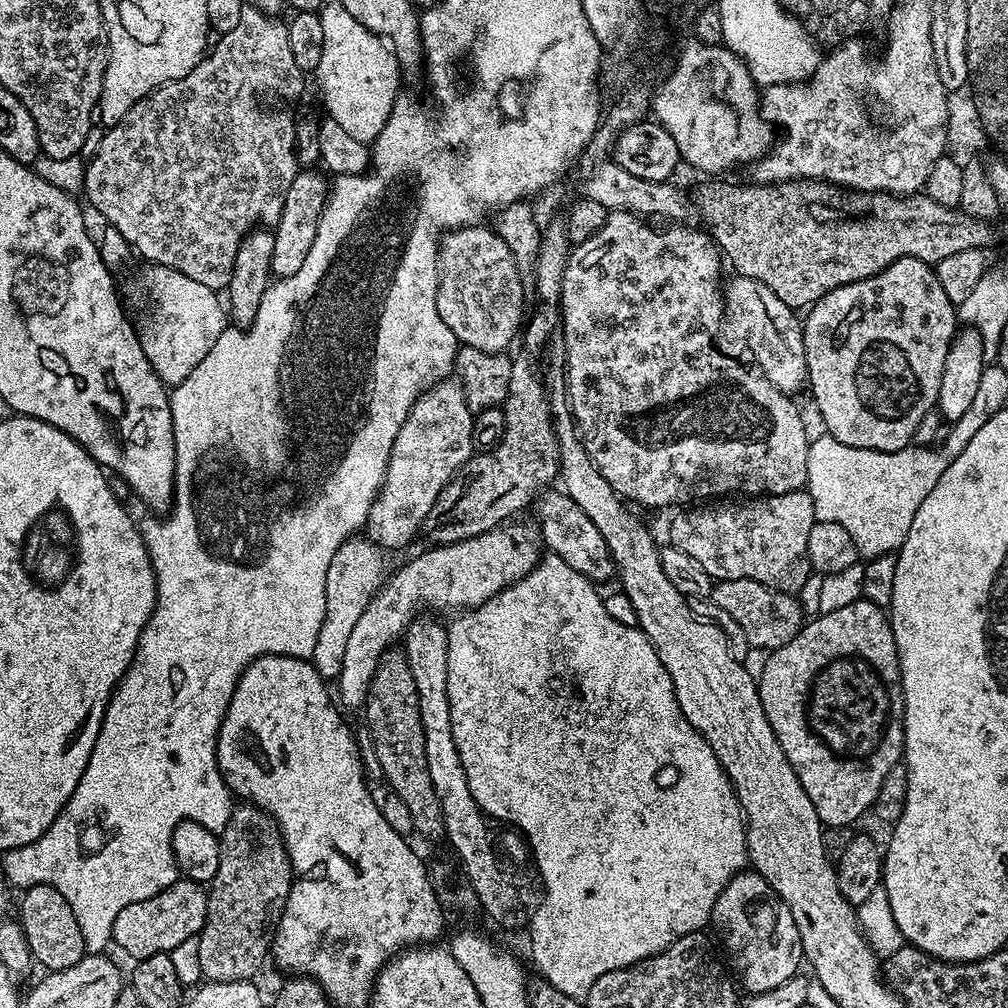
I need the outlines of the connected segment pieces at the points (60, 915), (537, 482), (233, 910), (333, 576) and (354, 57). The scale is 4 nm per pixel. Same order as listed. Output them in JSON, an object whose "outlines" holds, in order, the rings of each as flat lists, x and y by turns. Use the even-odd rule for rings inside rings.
{"outlines":[[[35,884,23,889,21,896,24,897,21,900,19,897,18,900,18,912,20,908,18,921,25,932,26,942,29,943,29,950,33,961,37,965,40,963,44,967,44,970,48,972,66,970,79,962,86,954,84,947,84,926,78,922,78,918,74,918,74,910,70,910,70,902,66,902,66,898,62,898,62,894,58,894,58,890,54,890,52,884]],[[524,352,513,359,510,366,510,390,506,390,506,398,502,405,504,410,504,433,496,445,487,450,477,451,471,456,463,468,452,477,452,480,438,494,430,514,424,519,422,536,432,546,441,544,457,544,463,540,474,538,492,528,499,528,511,521,515,512,533,503,534,497,541,490,547,489,553,479,557,479,560,470,560,447,556,441,554,412,548,409,548,392,544,389,544,380,540,377,540,368,530,353]],[[237,803,218,837,218,870,207,889,206,922,198,942,202,977,213,984,252,980,264,959,269,959,272,937,294,879,276,819,255,804]],[[354,540,350,546,344,546,342,552,334,558,328,572,328,614,323,618,322,628,318,632,314,654,311,656,313,666,325,681,332,682,339,677,342,670,342,658,346,654,346,645,350,633,358,618,365,612,366,606,372,600,385,581,386,570,385,551,371,541,363,541,363,548,354,548],[365,553,365,556,362,556]],[[338,2,325,3,319,9,322,22,322,62,318,69,320,92,324,95,327,115,350,138,371,145,386,126,397,96,401,95,400,75,402,69,391,47,381,37,376,36,346,6]]]}

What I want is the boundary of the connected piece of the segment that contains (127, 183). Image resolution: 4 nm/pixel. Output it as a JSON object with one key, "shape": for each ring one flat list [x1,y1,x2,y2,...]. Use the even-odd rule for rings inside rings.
{"shape":[[246,6,242,10,242,18,238,18,238,26,234,30,223,33,220,40,211,45,210,51,203,60,177,80,163,84,155,92,151,92,145,100,137,102,129,112,115,124,107,129,92,156,92,161,87,161,84,169,83,195,88,195,88,200,108,219,107,223,122,234,128,243,129,249,141,252,152,264,161,264,167,268,178,270,178,274,186,274,186,278,194,278,194,282,202,282,202,286,210,286,217,290,227,289,230,274,234,270,234,254,238,254,240,241,253,231,257,226,274,226,282,214,282,202,286,202,286,190,294,182,298,165,296,162,296,125,297,117,287,116,284,112,275,112,272,108,260,108,263,100,273,96,276,100,296,100,304,92,305,73,298,70,294,57,290,51,290,38,288,25,279,19,259,12,257,8]]}

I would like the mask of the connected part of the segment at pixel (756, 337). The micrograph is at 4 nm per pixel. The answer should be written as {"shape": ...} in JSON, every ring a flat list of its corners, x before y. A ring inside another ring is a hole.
{"shape":[[733,275,733,280,723,285,724,314,726,324,733,328,748,343,752,351,755,367,780,392,796,394,805,387,808,378,806,350,804,349,804,330,799,315,770,286,762,286,754,278]]}

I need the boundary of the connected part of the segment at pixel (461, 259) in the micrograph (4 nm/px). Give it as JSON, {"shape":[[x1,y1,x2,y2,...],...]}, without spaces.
{"shape":[[465,226,463,228,454,228,445,231,440,237,440,277,438,278,438,314,442,314,442,322,450,326,450,330,456,335,457,341,465,348,474,350,486,350,487,352,504,352,512,344,512,339,517,339,518,333,522,328,522,321,525,319,524,312,524,284,520,281,521,265,517,264,514,254,501,236,498,235,491,227,485,226]]}

